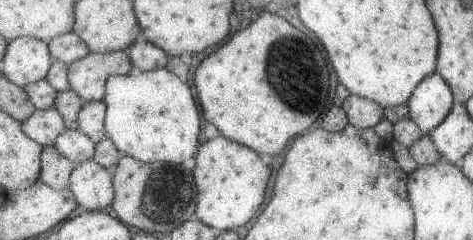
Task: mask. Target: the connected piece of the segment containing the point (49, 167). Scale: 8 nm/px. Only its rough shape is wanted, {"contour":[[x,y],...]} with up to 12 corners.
{"contour":[[55,146],[41,157],[41,181],[68,188],[74,161]]}

